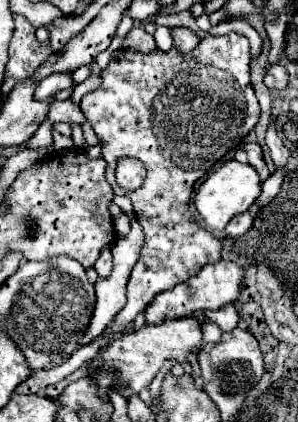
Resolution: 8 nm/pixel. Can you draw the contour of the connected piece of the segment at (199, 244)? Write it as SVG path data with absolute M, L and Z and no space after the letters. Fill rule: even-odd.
M231 32L227 36L207 36L197 46L197 58L193 54L181 54L177 48L171 48L169 52L155 50L151 54L141 54L133 50L119 50L117 54L111 54L107 70L103 70L103 84L97 92L89 92L81 100L81 110L85 118L91 122L97 138L103 140L103 152L105 158L107 182L111 184L113 192L119 196L127 196L133 202L137 220L145 232L145 244L141 248L141 260L133 266L129 284L127 284L127 304L123 310L115 316L113 324L99 336L99 340L93 340L93 344L85 344L79 350L71 354L69 360L65 360L61 366L53 366L47 370L33 372L29 380L25 380L17 392L19 394L43 394L47 386L61 382L65 376L75 372L85 362L93 360L103 348L107 348L113 336L125 332L133 318L143 312L143 308L153 300L155 294L175 288L179 282L185 282L189 276L195 276L205 264L213 264L221 260L221 242L211 236L211 232L203 230L199 224L195 224L195 216L189 210L189 200L193 192L193 184L205 176L229 150L237 148L243 138L255 128L259 120L259 104L249 80L249 40L237 32ZM121 156L137 158L145 162L147 166L147 178L145 184L135 192L125 192L115 182L115 162Z

